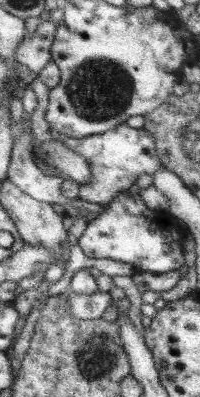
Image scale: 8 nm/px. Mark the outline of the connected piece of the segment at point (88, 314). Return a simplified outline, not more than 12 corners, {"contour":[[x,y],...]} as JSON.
{"contour":[[108,291],[68,292],[72,317],[97,320],[111,305]]}

